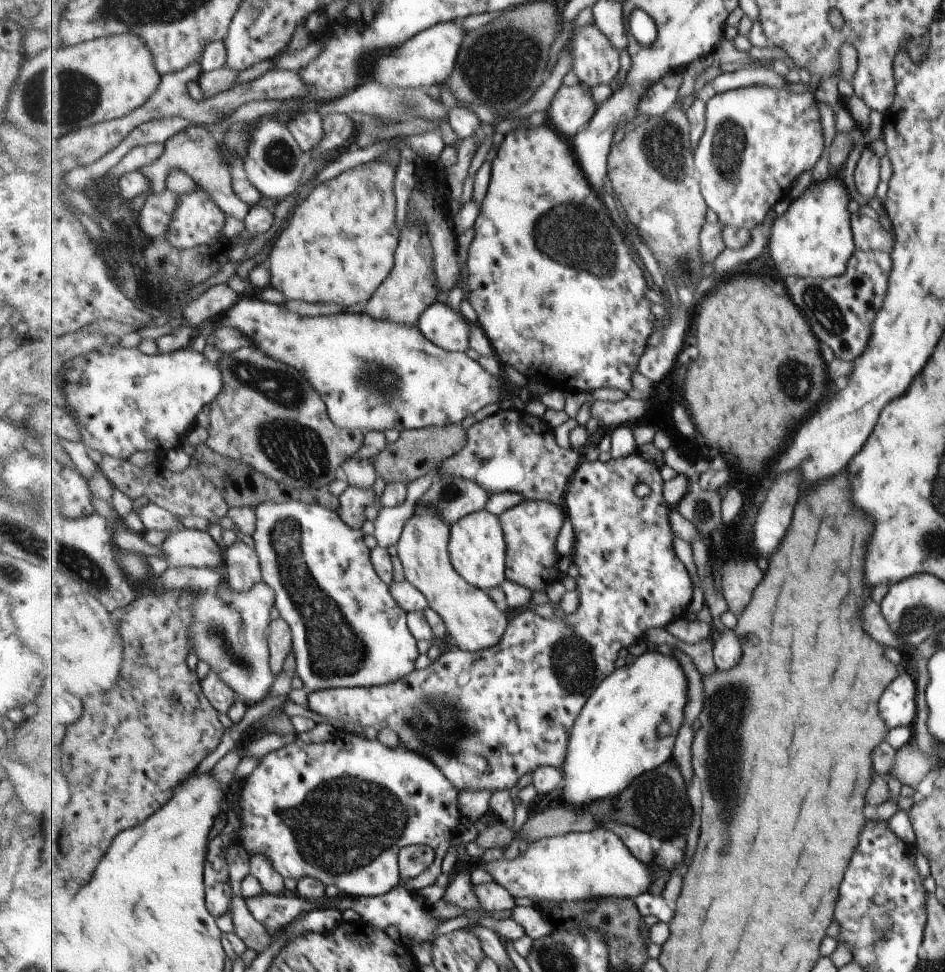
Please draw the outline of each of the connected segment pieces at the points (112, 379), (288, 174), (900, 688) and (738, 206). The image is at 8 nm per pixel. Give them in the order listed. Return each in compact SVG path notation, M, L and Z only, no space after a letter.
M107 343L99 351L62 362L60 372L72 406L69 413L80 424L86 447L123 459L128 459L135 452L149 451L149 438L159 442L159 448L163 450L179 447L184 436L194 427L197 414L202 412L205 404L213 403L225 387L219 361L213 364L201 352L194 352L190 347L172 354L147 355L139 348L129 349Z
M263 116L251 125L254 126L252 144L248 149L248 156L243 160L243 169L249 181L265 199L281 202L295 194L301 186L305 164L312 155L305 153L287 126L273 116Z
M907 674L891 680L877 702L879 716L887 728L911 726L915 716L915 682Z
M754 85L749 87L742 87L739 89L732 89L728 92L717 94L709 103L706 104L706 130L702 137L702 142L698 150L695 152L695 168L698 173L700 188L705 198L705 203L717 215L718 221L723 225L728 225L737 229L746 229L751 231L758 225L761 225L767 218L771 209L777 202L781 202L793 186L793 182L803 174L809 172L815 162L819 160L823 150L823 132L819 126L819 116L817 116L817 108L815 102L811 98L811 93L793 93L789 92L786 88L774 88L769 86Z

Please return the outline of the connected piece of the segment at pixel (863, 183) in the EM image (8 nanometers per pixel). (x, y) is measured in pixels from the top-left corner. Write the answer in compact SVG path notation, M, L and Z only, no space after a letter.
M865 143L855 170L853 170L855 188L863 198L872 198L879 180L879 156L873 154Z

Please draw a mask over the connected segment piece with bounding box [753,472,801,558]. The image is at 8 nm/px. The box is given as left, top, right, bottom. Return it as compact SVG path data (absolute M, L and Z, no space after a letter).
M799 472L783 474L771 486L771 492L767 494L767 500L761 506L755 524L753 546L759 556L771 558L781 546L787 528L791 526L793 520L793 510L797 506L799 490L801 490Z

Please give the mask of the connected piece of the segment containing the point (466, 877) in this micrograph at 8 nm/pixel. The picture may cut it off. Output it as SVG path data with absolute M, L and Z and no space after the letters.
M467 865L463 868L461 868L461 866L457 867L458 870L454 872L453 880L446 888L443 899L463 909L483 911L484 909L481 902L478 901L474 894L471 871Z

